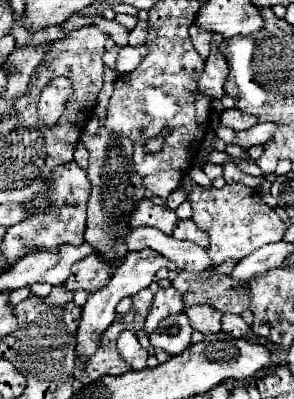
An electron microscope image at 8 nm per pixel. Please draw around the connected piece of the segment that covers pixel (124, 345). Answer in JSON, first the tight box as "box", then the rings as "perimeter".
{"box":[117,331,149,371],"perimeter":[[[131,331],[121,333],[121,337],[117,339],[117,349],[132,370],[139,371],[147,367],[149,353],[139,345],[137,337]]]}

